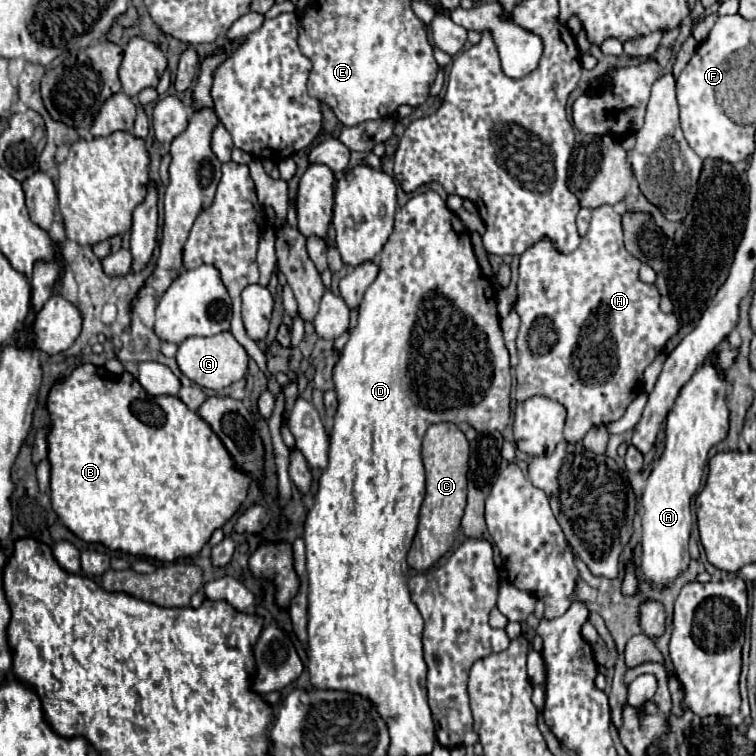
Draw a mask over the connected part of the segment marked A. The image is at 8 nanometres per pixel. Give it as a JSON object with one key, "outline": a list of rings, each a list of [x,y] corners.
{"outline":[[[711,353],[695,375],[679,391],[665,425],[665,449],[651,469],[647,479],[641,507],[643,507],[643,555],[641,571],[647,581],[663,589],[687,569],[691,561],[687,551],[693,515],[691,499],[701,489],[701,477],[707,465],[707,453],[729,433],[729,407],[727,407],[727,379],[719,375],[717,355]]]}

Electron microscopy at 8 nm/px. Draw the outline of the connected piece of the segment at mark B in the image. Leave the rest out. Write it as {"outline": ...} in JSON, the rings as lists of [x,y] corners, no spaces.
{"outline":[[[81,365],[77,367],[71,377],[63,383],[57,383],[49,393],[49,413],[51,413],[51,433],[49,433],[49,461],[51,461],[51,503],[59,519],[83,541],[87,543],[101,543],[113,551],[123,551],[129,555],[145,555],[157,561],[173,563],[179,559],[187,559],[197,555],[209,541],[215,529],[223,527],[241,507],[249,493],[251,475],[243,475],[235,467],[231,455],[223,447],[221,439],[211,431],[209,423],[201,419],[195,411],[191,411],[179,397],[153,397],[143,391],[139,381],[131,373],[109,373],[105,367],[95,365]]]}

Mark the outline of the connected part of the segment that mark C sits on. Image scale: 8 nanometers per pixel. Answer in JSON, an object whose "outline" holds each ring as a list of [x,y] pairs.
{"outline":[[[437,423],[427,429],[423,439],[426,494],[419,513],[419,529],[412,541],[411,551],[407,553],[410,568],[427,571],[453,547],[467,501],[467,463],[469,443],[455,423]]]}

